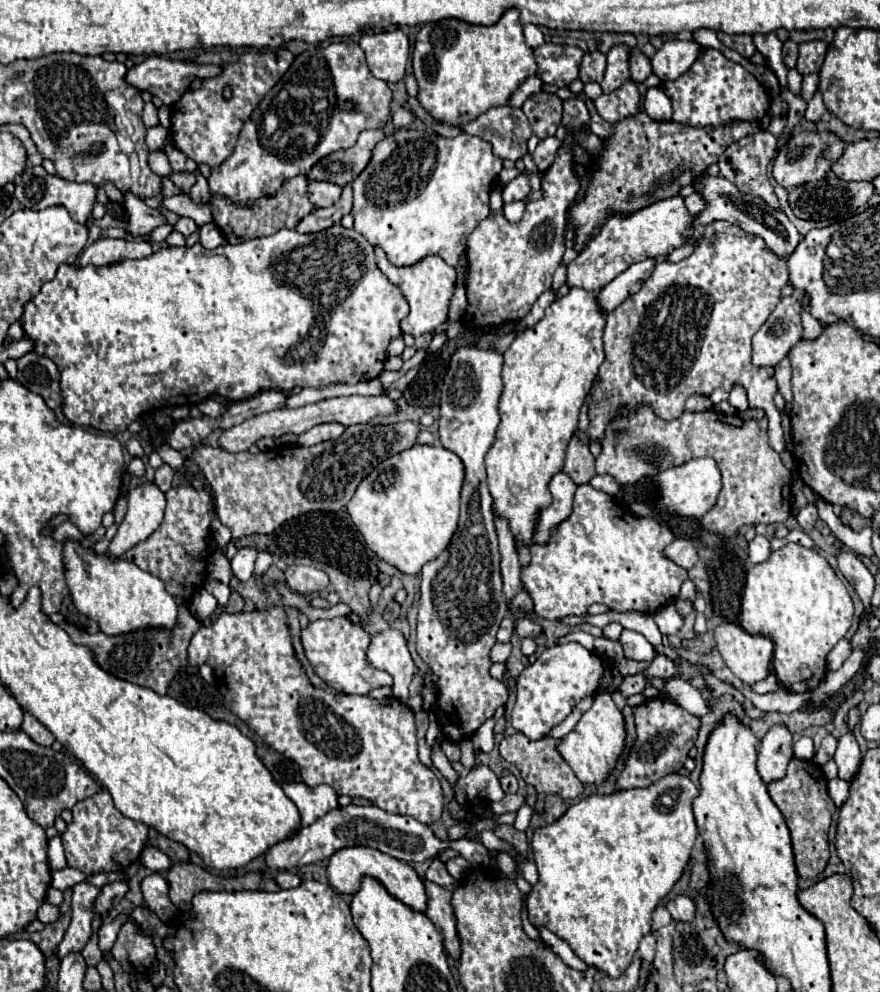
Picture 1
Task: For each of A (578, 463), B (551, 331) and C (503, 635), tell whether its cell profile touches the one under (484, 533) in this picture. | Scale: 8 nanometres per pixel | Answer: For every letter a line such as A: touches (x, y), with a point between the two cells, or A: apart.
A: apart
B: touches (495, 438)
C: touches (498, 627)

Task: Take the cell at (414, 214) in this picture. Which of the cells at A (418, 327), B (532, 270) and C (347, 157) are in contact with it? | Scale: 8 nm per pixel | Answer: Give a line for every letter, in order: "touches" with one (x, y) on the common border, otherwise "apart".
A: touches (413, 263)
B: touches (474, 229)
C: touches (368, 160)

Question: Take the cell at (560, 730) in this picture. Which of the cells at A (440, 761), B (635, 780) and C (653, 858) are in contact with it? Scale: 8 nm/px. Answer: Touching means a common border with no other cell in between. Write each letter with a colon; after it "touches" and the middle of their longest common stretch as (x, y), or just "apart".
A: apart
B: apart
C: apart

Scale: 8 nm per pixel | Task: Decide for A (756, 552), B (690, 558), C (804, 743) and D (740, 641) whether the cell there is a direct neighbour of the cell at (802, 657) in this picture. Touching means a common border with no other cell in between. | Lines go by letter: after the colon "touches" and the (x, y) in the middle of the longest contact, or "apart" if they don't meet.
A: touches (761, 561)
B: apart
C: apart
D: touches (766, 637)

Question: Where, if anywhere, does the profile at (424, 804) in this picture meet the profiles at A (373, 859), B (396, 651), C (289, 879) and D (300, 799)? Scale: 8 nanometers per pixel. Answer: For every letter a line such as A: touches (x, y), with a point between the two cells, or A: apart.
A: apart
B: touches (398, 699)
C: apart
D: touches (319, 785)

